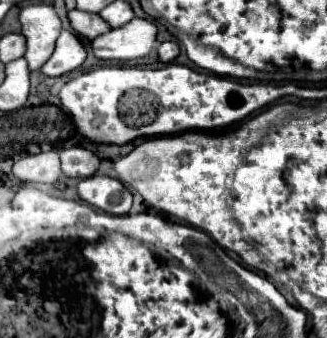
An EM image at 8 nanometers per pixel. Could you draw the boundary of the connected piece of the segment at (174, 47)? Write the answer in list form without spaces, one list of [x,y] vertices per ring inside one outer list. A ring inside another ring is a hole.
[[[161,43],[157,53],[159,53],[159,61],[171,63],[179,55],[179,45],[177,43]]]

